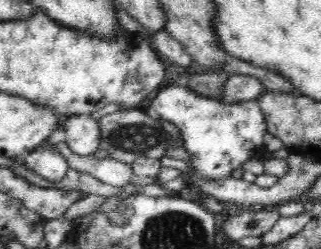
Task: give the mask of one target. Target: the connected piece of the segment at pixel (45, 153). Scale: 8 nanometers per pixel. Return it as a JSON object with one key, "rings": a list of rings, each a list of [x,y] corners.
{"rings":[[[49,139],[39,145],[35,150],[28,151],[24,155],[25,167],[35,171],[49,182],[60,182],[69,170],[69,162],[65,157],[52,147]]]}

